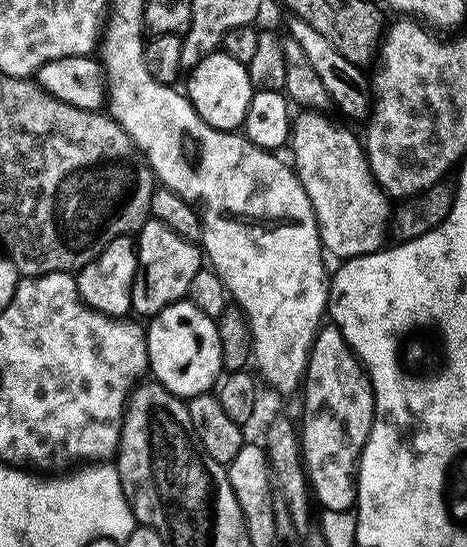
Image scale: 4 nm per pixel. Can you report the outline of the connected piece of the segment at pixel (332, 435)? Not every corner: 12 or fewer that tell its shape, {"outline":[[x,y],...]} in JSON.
{"outline":[[314,336],[300,444],[313,500],[353,510],[374,425],[369,373]]}

